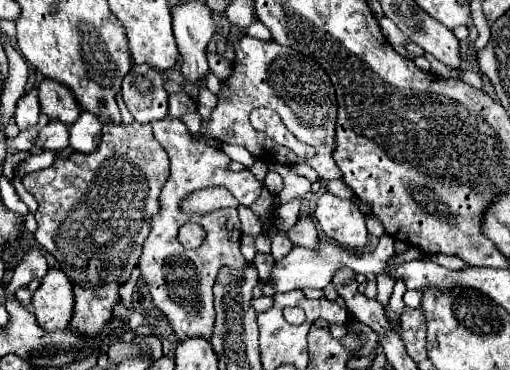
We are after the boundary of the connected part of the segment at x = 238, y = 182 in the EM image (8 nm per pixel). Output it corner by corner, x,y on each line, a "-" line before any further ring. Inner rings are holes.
165,116
163,120
151,122
151,126
155,140
165,148
169,156
171,174
159,194
161,210
151,218
151,232
143,242
143,252
137,262
137,268
149,288
155,306
167,316
175,332
175,338
209,340
209,336
213,334
213,282
217,278
219,268
223,266
230,266
236,270
246,268
247,262
239,252
241,230
237,208
221,208
207,214
185,214
181,210
181,202
199,188
225,186
239,204
251,206
259,198
263,184
257,182
257,178
247,168
243,168
241,172
231,172
229,170
231,160
223,154
223,150
211,148
195,140
181,120
-
187,220
197,222
207,230
207,238
197,250
185,250
177,240
177,232

